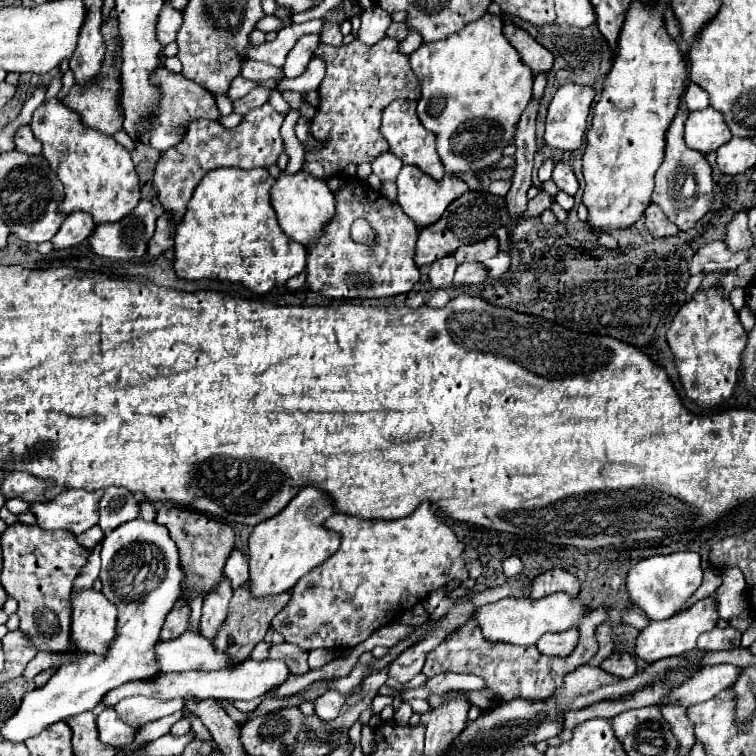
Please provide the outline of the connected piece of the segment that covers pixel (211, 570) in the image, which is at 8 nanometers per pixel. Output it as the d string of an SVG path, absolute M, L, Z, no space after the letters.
M169 503L159 507L155 523L169 529L169 535L179 549L181 569L185 571L185 583L183 583L181 599L187 601L187 605L191 603L193 597L207 595L209 591L213 591L213 587L217 587L217 583L221 583L221 579L225 579L223 567L225 567L229 553L233 551L233 541L235 541L233 529L227 523L215 521L213 517L207 517L203 513L187 511L187 509L181 509L177 505L169 505Z

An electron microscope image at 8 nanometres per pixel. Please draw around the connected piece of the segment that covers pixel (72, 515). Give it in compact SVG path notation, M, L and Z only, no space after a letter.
M71 489L59 493L47 503L29 503L29 511L35 515L37 525L45 531L65 529L73 535L81 535L99 521L99 499L103 491Z

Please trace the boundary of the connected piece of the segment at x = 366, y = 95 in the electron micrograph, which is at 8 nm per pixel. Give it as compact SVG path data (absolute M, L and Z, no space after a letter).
M383 37L375 45L353 41L349 45L319 45L317 53L327 63L325 79L319 85L319 107L311 119L309 133L321 141L321 149L307 151L303 171L313 177L331 179L349 163L371 163L377 155L389 151L379 133L381 111L395 99L419 99L421 87L409 67L409 57L399 51L399 41Z

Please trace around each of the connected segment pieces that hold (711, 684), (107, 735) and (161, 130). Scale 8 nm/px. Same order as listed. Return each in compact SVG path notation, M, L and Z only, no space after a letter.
M711 665L711 667L701 667L693 679L685 681L681 687L673 689L661 703L665 701L675 701L685 707L693 703L701 703L707 699L713 699L713 695L719 695L725 687L731 687L737 681L737 675L741 669L737 665Z
M107 707L99 713L97 729L99 729L99 739L117 749L131 743L133 735L135 735L135 729L129 727L127 723L123 723L113 707Z
M165 67L159 69L159 71L153 75L153 81L161 85L163 97L161 97L161 105L159 105L157 123L155 123L155 127L153 127L149 133L143 133L143 135L141 135L141 143L151 145L151 147L155 147L157 151L163 153L163 151L167 151L169 147L175 147L175 145L183 139L183 135L185 135L189 123L193 123L193 121L197 121L197 119L201 119L201 117L211 119L211 121L219 121L219 119L221 119L221 113L219 113L219 109L217 109L217 103L215 103L213 93L207 91L207 89L203 89L201 85L197 85L197 83L185 79L183 75L171 73L171 71L167 71Z

